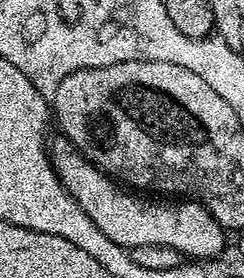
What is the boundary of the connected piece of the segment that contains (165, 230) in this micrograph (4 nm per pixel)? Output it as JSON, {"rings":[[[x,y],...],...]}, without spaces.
{"rings":[[[63,135],[48,142],[49,161],[63,187],[79,203],[81,210],[111,239],[125,250],[155,243],[159,247],[175,247],[189,259],[217,257],[225,249],[226,230],[197,201],[188,199],[150,199],[133,191],[126,191],[112,177],[95,167]]]}

